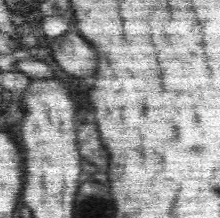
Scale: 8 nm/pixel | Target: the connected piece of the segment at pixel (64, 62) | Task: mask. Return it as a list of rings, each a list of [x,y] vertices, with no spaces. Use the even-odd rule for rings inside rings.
[[[73,30],[52,38],[48,52],[56,60],[56,64],[73,76],[89,78],[95,74],[95,58],[99,56],[95,54],[95,48]]]

